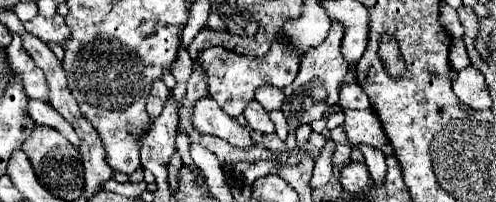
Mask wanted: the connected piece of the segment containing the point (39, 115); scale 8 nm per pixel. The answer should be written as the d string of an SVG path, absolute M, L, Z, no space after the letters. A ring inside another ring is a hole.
M28 98L28 114L36 124L44 124L44 126L54 126L56 130L60 130L76 148L78 148L78 136L74 134L74 128L62 118L62 114L58 114L48 102L44 100L34 100Z

